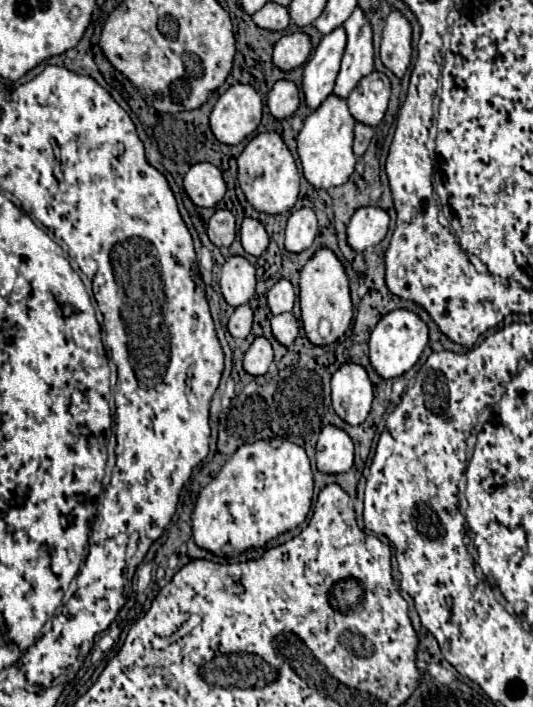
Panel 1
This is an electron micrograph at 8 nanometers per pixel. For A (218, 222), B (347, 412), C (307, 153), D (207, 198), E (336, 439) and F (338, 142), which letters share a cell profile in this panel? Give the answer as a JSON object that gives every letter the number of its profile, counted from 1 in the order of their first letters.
{"A":1,"B":2,"C":3,"D":4,"E":5,"F":3}

